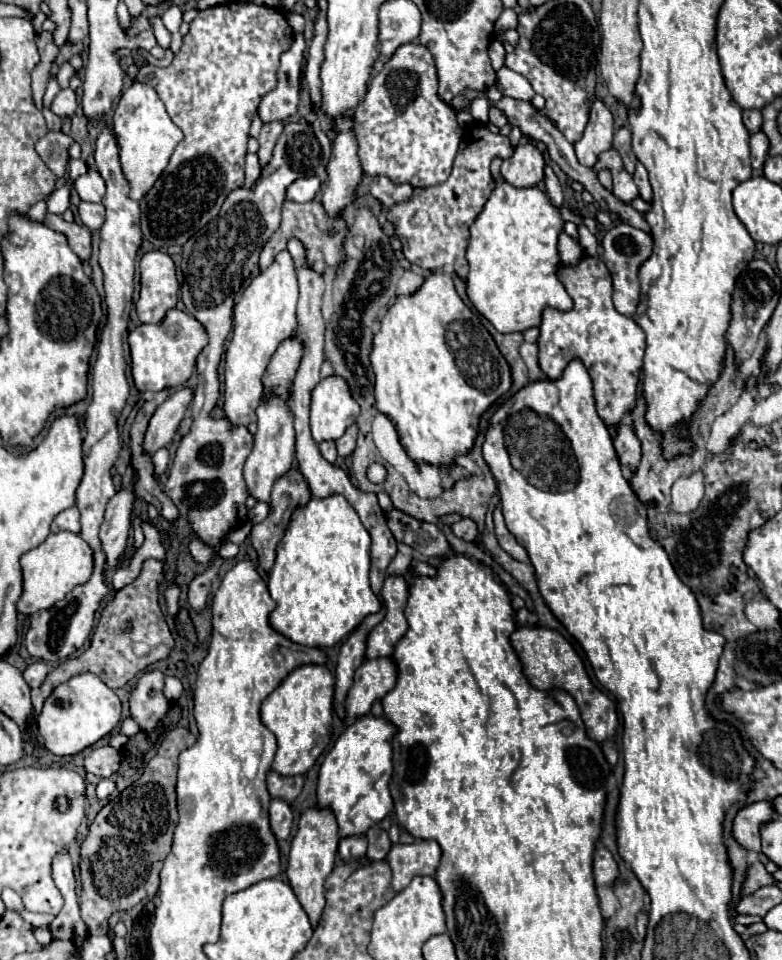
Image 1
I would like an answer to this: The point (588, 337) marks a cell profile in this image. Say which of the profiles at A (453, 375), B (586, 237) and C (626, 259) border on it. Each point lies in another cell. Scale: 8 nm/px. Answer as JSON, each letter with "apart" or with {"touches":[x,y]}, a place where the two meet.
{"A":"apart","B":{"touches":[591,255]},"C":{"touches":[612,288]}}

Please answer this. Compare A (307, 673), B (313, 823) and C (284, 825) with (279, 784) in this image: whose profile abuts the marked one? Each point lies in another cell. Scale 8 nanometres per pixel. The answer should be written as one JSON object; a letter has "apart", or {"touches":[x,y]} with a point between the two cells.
{"A":{"touches":[288,774]},"B":"apart","C":{"touches":[282,799]}}

